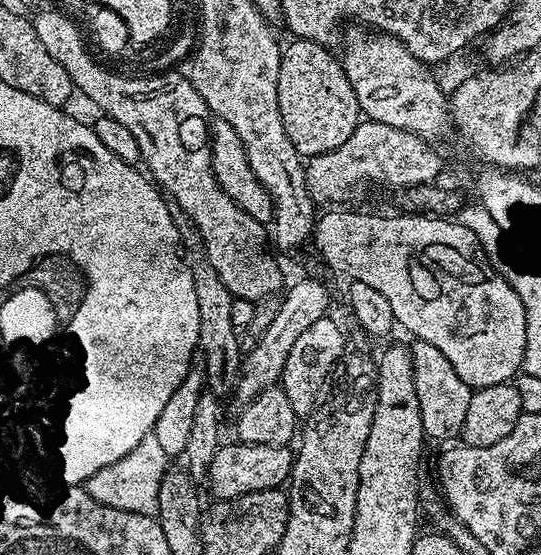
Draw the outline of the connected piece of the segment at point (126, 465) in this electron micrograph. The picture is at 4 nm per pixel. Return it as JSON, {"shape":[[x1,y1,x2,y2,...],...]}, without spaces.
{"shape":[[154,432,147,433,129,455,125,455,117,463,109,463,109,467,101,467,85,483,89,495,97,499,97,503,105,503,105,507,117,507,130,513,154,514,159,508,159,492,161,479,169,468,169,459,165,450,160,447]]}

